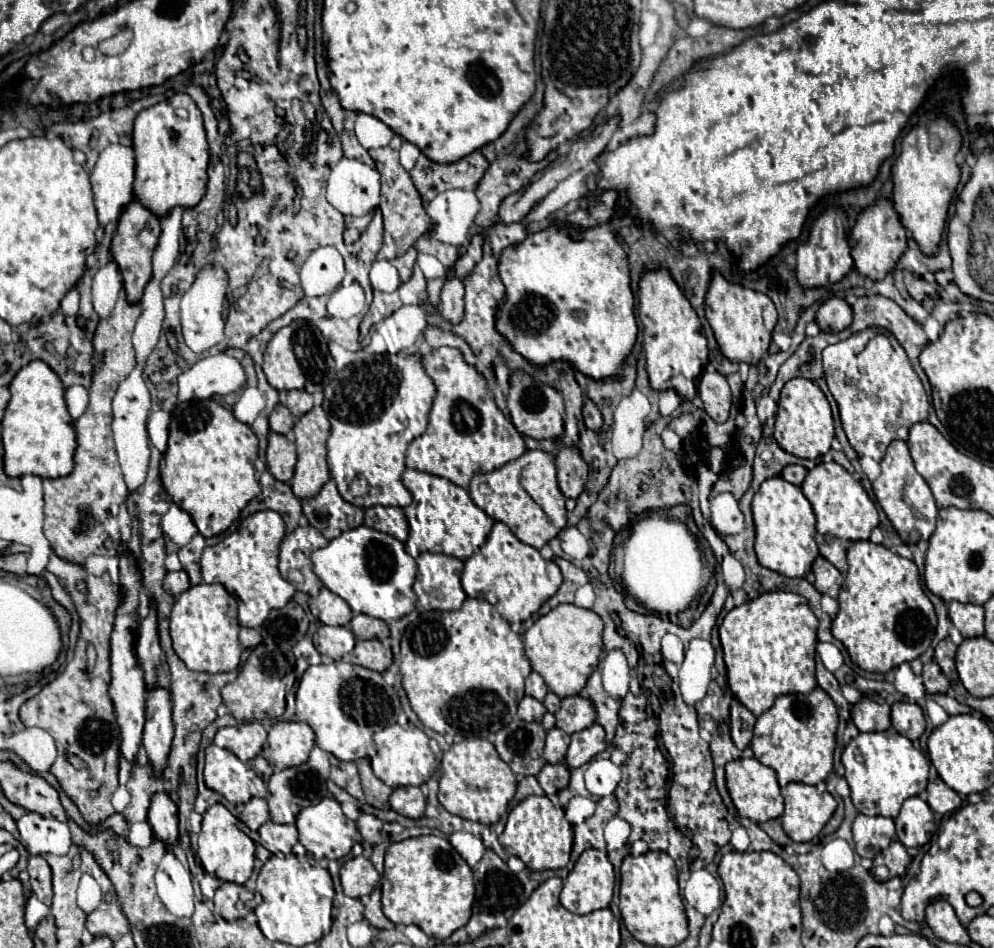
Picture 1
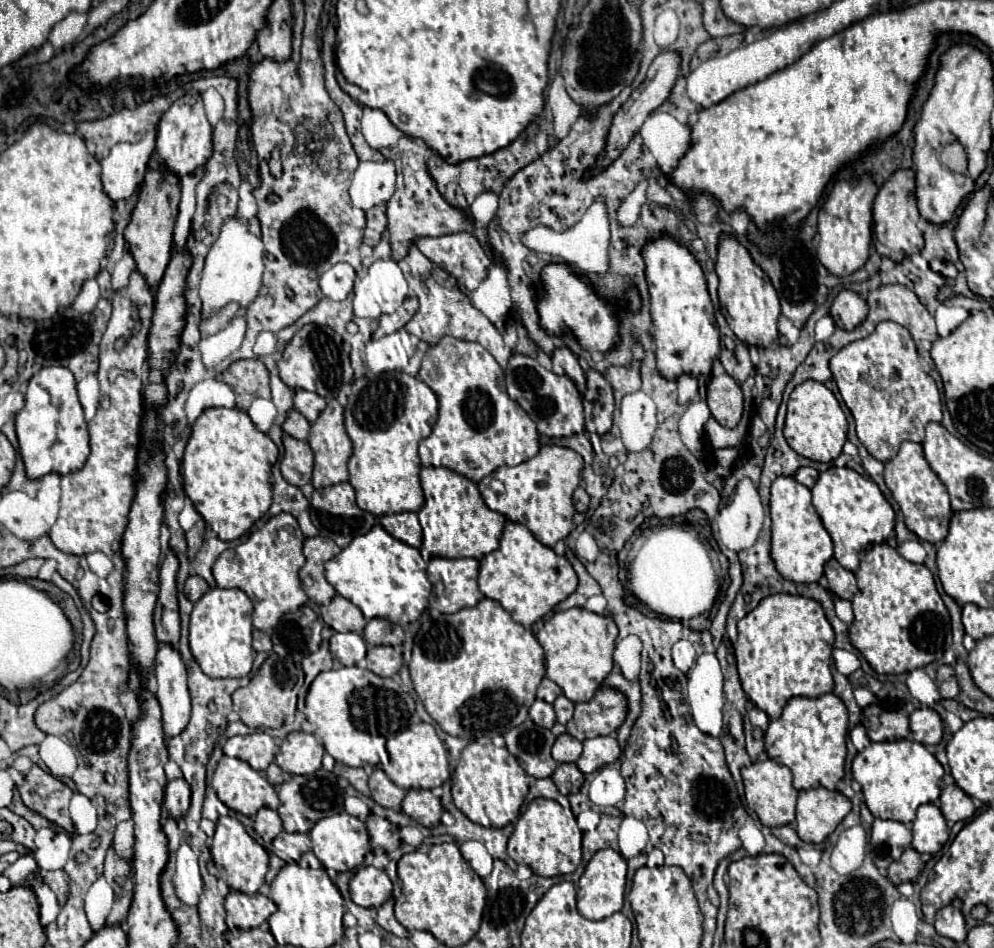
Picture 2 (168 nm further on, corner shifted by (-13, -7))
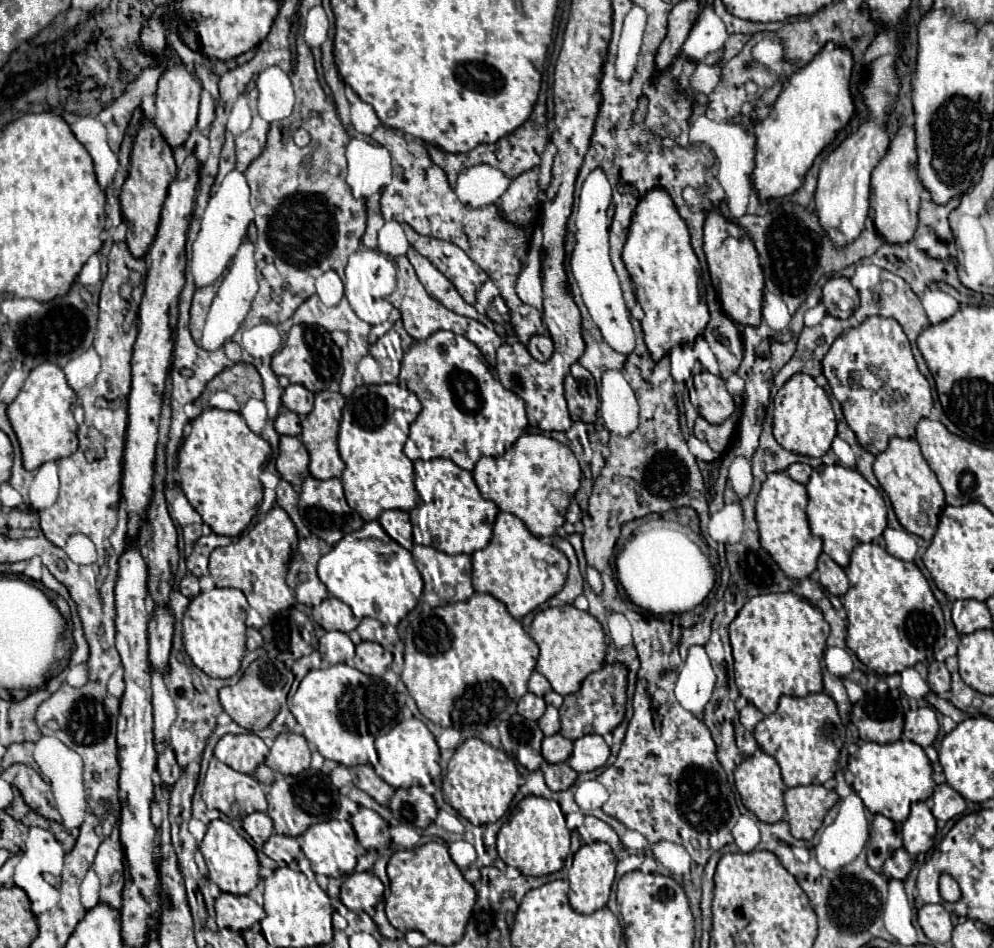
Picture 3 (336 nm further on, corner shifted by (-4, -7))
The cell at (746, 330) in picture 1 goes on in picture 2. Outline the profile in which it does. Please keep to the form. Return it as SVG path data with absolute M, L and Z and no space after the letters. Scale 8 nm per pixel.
M720 234L716 274L720 278L718 286L720 306L722 312L726 314L732 332L742 342L746 342L746 346L770 346L778 338L778 316L780 316L778 294L768 274L758 264L754 264L750 252L732 234Z

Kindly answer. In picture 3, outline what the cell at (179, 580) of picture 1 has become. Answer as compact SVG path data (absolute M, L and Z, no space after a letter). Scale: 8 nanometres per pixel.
M187 574L187 576L181 580L179 590L181 590L183 596L187 596L187 598L195 598L195 596L201 592L201 588L199 588L199 580L197 580L193 574Z

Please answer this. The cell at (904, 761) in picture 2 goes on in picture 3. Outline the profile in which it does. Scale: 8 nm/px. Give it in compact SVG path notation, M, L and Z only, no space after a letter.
M897 740L891 744L865 742L853 756L849 766L853 774L853 790L859 794L871 814L881 814L893 822L905 822L913 802L927 800L933 790L933 766L923 748L911 740Z

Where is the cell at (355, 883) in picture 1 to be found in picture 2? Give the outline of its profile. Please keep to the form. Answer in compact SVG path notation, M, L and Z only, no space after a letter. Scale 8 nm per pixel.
M374 866L360 868L350 880L350 898L354 904L364 908L382 906L392 894L392 882L384 870Z

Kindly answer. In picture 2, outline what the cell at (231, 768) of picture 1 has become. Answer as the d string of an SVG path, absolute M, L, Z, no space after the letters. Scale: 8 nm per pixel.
M222 756L222 760L218 762L218 768L212 778L212 788L230 810L244 814L244 816L256 816L256 812L264 806L276 810L280 804L274 786L260 772L252 770L250 764L238 760L238 758L230 758L230 756Z

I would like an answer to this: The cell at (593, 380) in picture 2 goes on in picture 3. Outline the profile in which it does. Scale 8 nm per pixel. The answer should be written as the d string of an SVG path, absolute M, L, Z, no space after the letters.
M579 362L571 366L569 376L565 378L565 398L569 404L569 412L573 420L595 422L599 410L599 394L593 374L585 370Z

